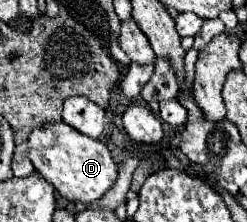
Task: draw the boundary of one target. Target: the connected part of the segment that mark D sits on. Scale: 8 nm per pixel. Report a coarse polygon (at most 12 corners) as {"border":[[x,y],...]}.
{"border":[[66,123],[28,135],[34,169],[90,205],[116,181],[108,147]]}

